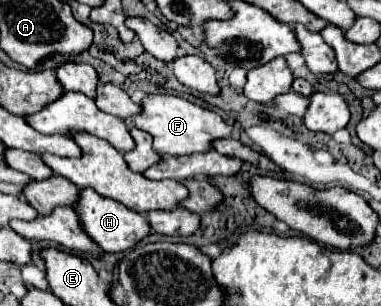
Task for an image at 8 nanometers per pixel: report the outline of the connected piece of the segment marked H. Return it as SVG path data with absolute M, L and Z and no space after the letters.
M81 188L79 190L79 198L73 204L73 210L79 216L81 228L105 252L125 252L125 250L133 248L141 238L145 238L149 234L149 230L151 230L151 226L149 226L149 222L147 222L147 218L143 214L129 210L121 202L115 202L111 198L105 198L105 196L99 196L91 188Z

